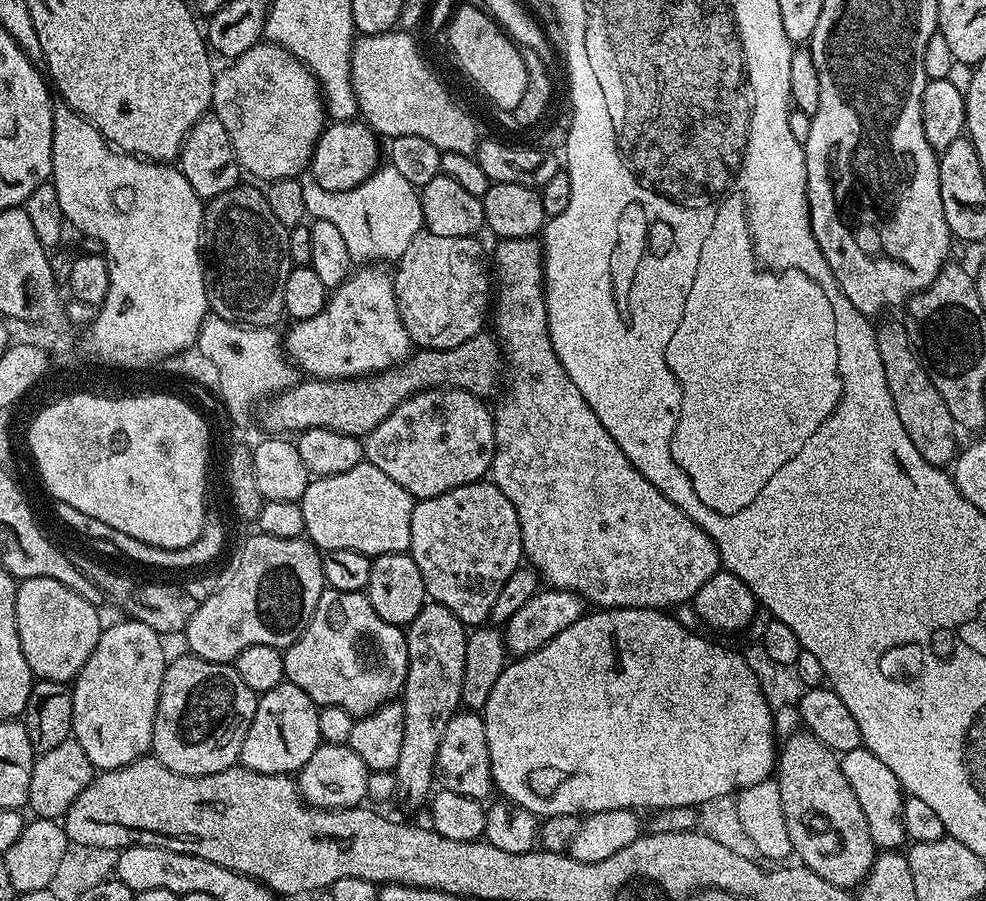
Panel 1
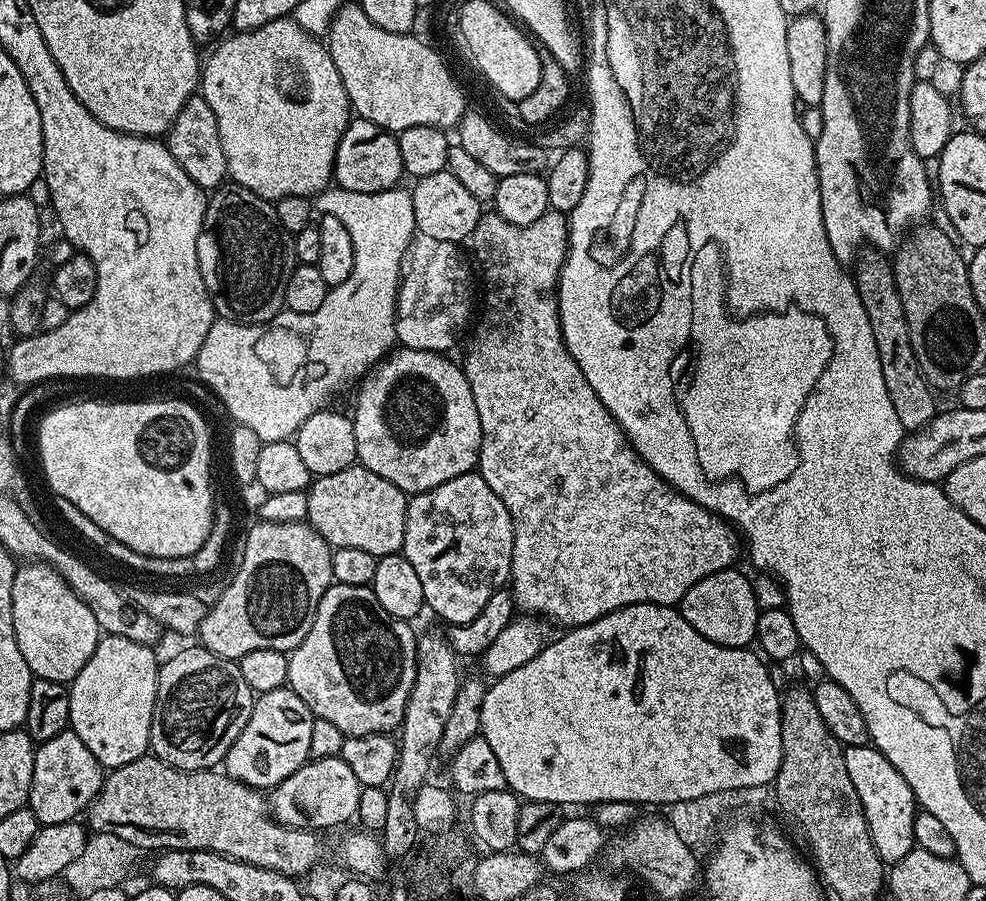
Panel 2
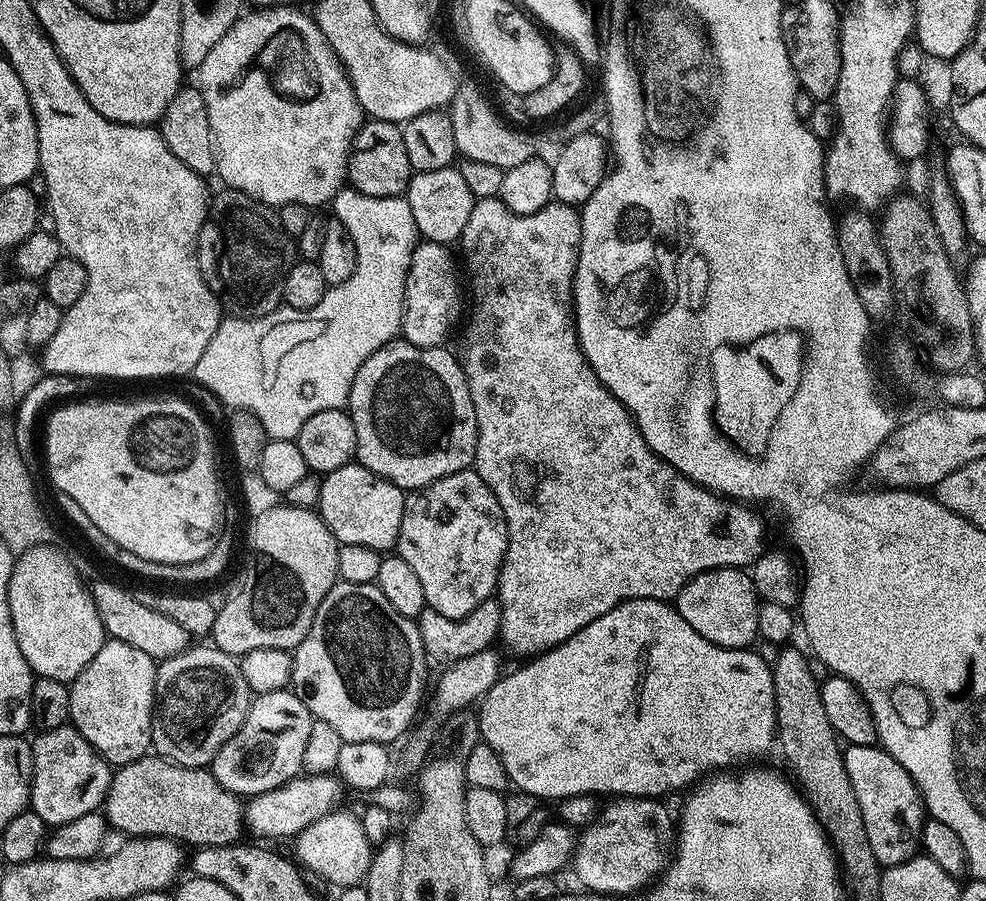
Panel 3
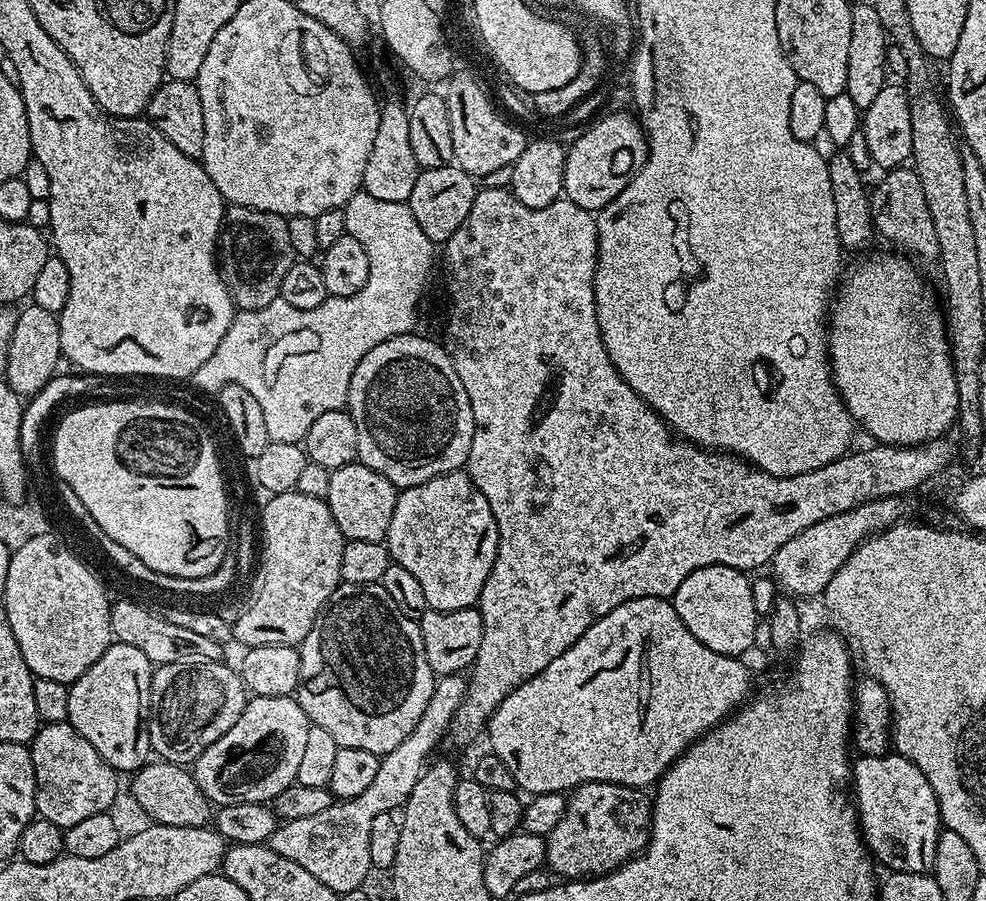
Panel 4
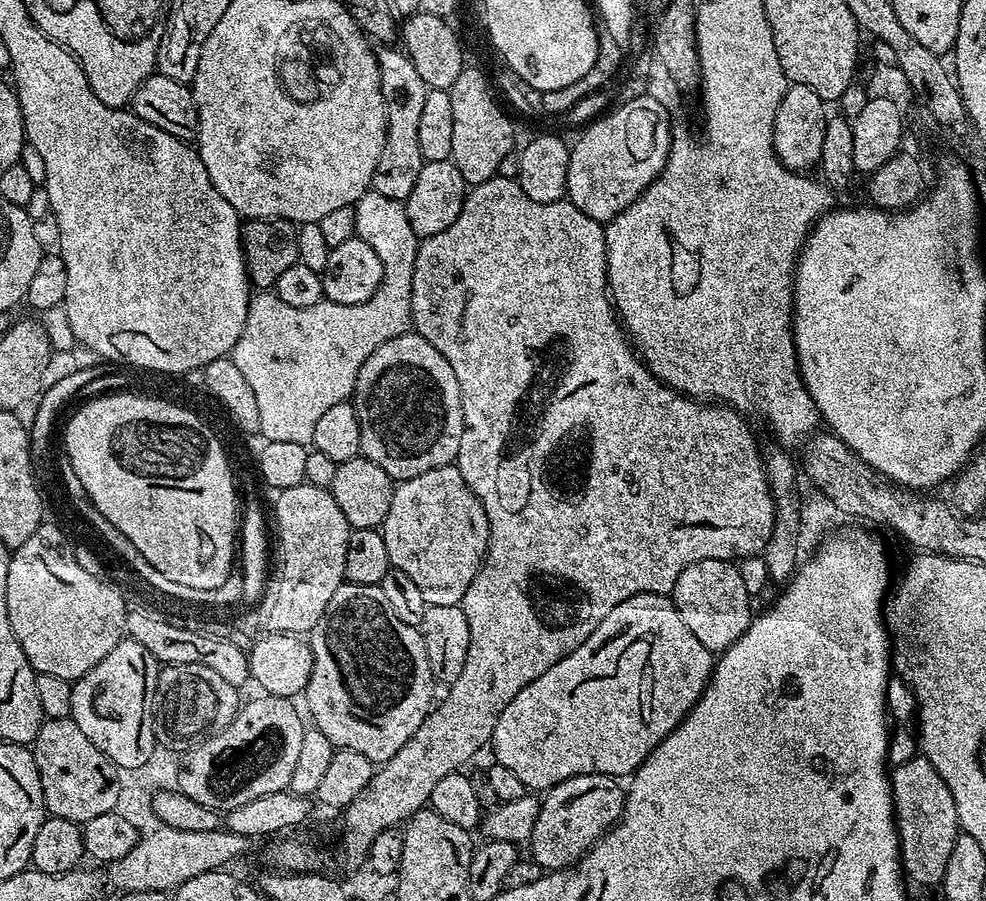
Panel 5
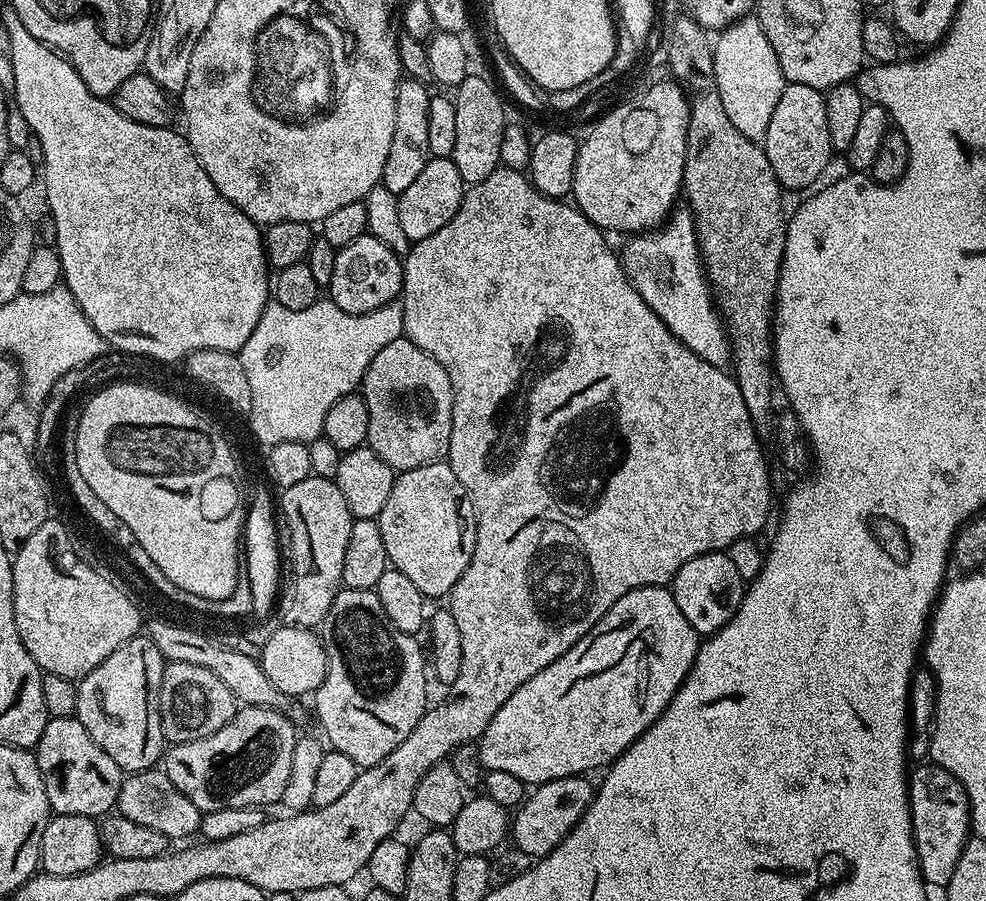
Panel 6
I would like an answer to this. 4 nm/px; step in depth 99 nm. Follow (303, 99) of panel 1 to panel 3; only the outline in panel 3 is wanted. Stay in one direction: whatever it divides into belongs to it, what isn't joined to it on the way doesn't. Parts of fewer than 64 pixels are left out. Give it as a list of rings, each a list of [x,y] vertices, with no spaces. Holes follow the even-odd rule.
[[[287,6],[245,11],[236,19],[234,26],[230,26],[230,30],[226,30],[226,34],[222,34],[221,40],[214,45],[214,50],[210,50],[210,54],[206,54],[206,62],[202,62],[198,76],[200,76],[198,87],[206,102],[206,110],[210,118],[210,130],[216,150],[216,172],[218,177],[220,176],[221,185],[238,190],[255,200],[261,200],[263,204],[269,206],[301,204],[309,210],[316,210],[319,209],[316,208],[319,204],[331,205],[336,195],[340,193],[340,189],[345,187],[348,179],[348,156],[352,152],[352,143],[357,132],[360,131],[361,124],[365,123],[366,113],[354,94],[352,83],[348,81],[348,73],[344,71],[344,65],[334,54],[334,50],[328,45],[322,34],[322,30],[309,13],[307,16],[306,13],[299,12],[296,8],[287,8]],[[272,36],[308,36],[308,40],[312,40],[312,84],[316,84],[316,88],[320,88],[320,96],[312,96],[312,104],[284,104],[284,100],[280,100],[280,96],[276,96],[276,92],[272,92],[272,72],[276,72],[276,68],[280,68],[280,64],[276,64],[276,60],[280,60],[280,56],[284,56],[284,52],[280,52],[280,48],[276,48],[276,44],[280,44],[280,40],[272,40]]]

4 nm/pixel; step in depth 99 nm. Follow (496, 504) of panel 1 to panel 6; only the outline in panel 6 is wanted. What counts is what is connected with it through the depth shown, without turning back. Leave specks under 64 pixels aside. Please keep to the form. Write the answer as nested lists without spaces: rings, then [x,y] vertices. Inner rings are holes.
[[[433,462],[399,473],[378,517],[389,565],[397,568],[425,598],[447,597],[462,578],[476,541],[476,511],[472,494],[458,482],[446,462]]]

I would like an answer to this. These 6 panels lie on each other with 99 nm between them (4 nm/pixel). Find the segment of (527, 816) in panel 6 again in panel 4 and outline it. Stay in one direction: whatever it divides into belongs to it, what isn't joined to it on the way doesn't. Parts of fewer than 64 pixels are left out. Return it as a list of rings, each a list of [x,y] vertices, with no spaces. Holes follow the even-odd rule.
[[[588,782],[573,789],[562,818],[544,841],[547,867],[557,877],[583,879],[612,872],[639,855],[651,832],[651,801],[644,795],[643,791],[608,782]]]

